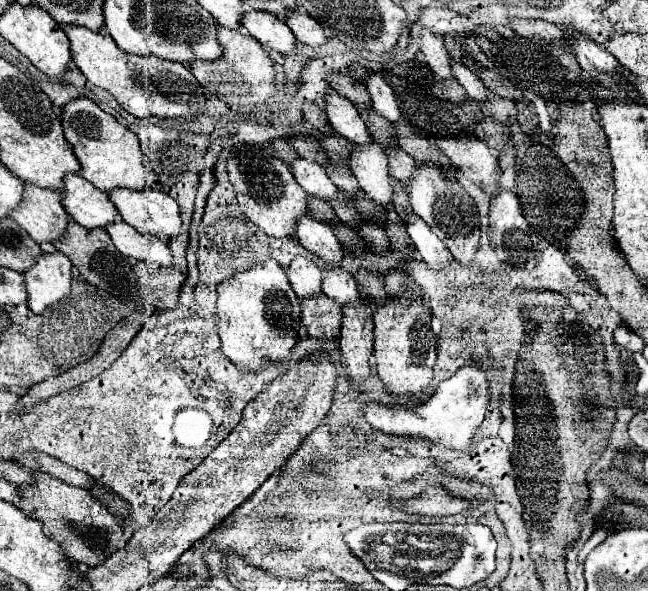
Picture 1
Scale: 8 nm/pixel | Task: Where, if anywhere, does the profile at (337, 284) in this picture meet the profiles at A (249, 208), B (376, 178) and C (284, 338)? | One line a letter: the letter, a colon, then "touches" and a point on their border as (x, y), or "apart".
A: apart
B: apart
C: apart

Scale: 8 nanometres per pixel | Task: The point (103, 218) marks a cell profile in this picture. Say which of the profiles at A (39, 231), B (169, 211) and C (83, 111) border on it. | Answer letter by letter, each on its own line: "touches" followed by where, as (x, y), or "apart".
A: touches (64, 207)
B: touches (114, 205)
C: touches (92, 184)

